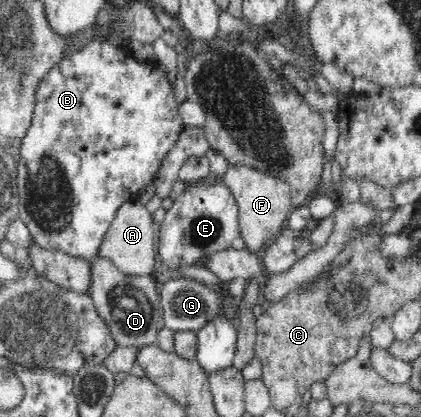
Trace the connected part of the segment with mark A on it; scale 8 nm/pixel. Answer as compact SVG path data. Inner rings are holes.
M138 199L126 201L124 205L120 205L100 243L99 256L111 259L115 266L126 275L152 276L154 261L156 261L154 245L156 245L157 233L152 219L147 206L140 203Z

